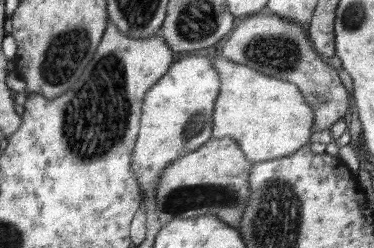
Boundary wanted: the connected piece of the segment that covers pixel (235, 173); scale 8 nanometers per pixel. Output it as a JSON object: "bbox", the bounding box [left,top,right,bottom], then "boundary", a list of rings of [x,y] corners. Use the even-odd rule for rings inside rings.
{"bbox":[156,137,254,226],"boundary":[[[230,137],[214,138],[200,148],[168,164],[160,175],[156,192],[156,219],[166,224],[173,219],[188,219],[198,216],[216,216],[236,226],[250,200],[250,168],[254,163],[244,157],[239,144]]]}

